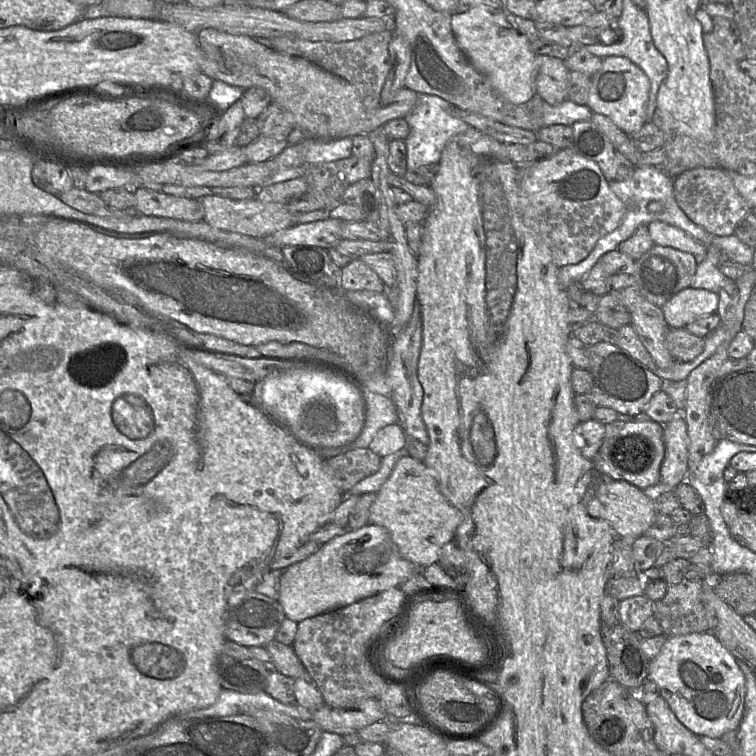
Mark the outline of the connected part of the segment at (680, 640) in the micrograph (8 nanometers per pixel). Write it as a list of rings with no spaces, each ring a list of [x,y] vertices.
[[[712,632],[669,636],[660,653],[650,661],[647,678],[656,683],[678,720],[697,736],[721,738],[739,728],[746,712],[746,678],[737,659]]]

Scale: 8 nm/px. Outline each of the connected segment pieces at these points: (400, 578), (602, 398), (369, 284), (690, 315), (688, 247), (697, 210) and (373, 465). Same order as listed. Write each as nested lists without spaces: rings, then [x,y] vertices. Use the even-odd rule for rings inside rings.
[[[366,524],[332,538],[316,553],[284,568],[278,601],[286,617],[298,623],[389,588],[399,587],[418,571],[421,568],[400,555],[387,529],[376,524]]]
[[[603,340],[589,345],[587,348],[587,357],[589,360],[588,370],[593,376],[593,384],[587,394],[597,407],[608,407],[624,415],[639,414],[644,411],[652,396],[661,390],[663,379],[617,345]]]
[[[359,257],[352,258],[350,263],[343,267],[341,271],[340,290],[344,292],[360,290],[386,291],[386,287],[378,274]]]
[[[689,286],[670,298],[662,313],[669,327],[684,328],[702,316],[717,313],[718,303],[718,293]]]
[[[653,221],[648,225],[648,231],[655,245],[668,246],[693,255],[706,254],[706,244],[694,239],[680,228],[661,221]]]
[[[696,167],[682,172],[673,178],[673,195],[685,214],[712,235],[734,234],[736,224],[750,209],[737,191],[730,171],[722,167]]]
[[[355,448],[327,459],[327,466],[336,485],[343,493],[358,482],[375,473],[381,464],[381,457],[368,448]]]

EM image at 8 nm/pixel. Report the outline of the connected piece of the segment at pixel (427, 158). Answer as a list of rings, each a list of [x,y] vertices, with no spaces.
[[[421,93],[414,108],[405,116],[409,125],[409,135],[403,140],[407,148],[407,170],[439,162],[446,144],[455,136],[472,128],[462,118],[453,114],[455,106],[438,96]]]

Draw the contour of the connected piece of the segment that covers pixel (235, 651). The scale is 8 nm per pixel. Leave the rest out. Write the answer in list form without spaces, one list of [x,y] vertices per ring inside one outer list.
[[[226,639],[217,655],[215,666],[222,688],[246,694],[265,691],[270,671],[252,655],[248,647]]]

